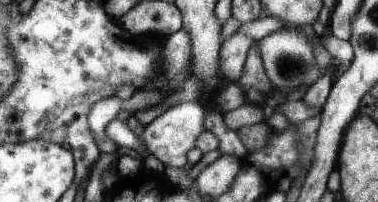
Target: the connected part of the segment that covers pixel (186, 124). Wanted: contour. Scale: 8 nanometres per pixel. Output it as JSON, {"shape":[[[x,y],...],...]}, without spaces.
{"shape":[[[182,101],[144,125],[139,133],[140,141],[164,167],[182,167],[187,162],[185,153],[193,148],[195,137],[203,131],[202,123],[206,113],[207,109],[200,101]]]}

